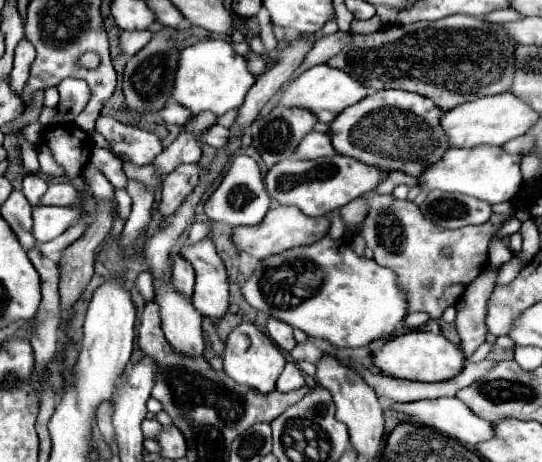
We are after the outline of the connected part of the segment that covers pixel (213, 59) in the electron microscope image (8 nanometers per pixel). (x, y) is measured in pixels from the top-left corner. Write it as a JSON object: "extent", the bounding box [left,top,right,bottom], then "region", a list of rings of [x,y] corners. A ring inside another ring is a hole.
{"extent":[170,39,254,115],"region":[[[208,39],[188,45],[180,51],[170,97],[188,111],[192,111],[192,115],[200,111],[224,115],[226,111],[240,107],[244,103],[244,97],[252,85],[254,75],[246,69],[246,59],[242,55],[236,55],[228,41]]]}

